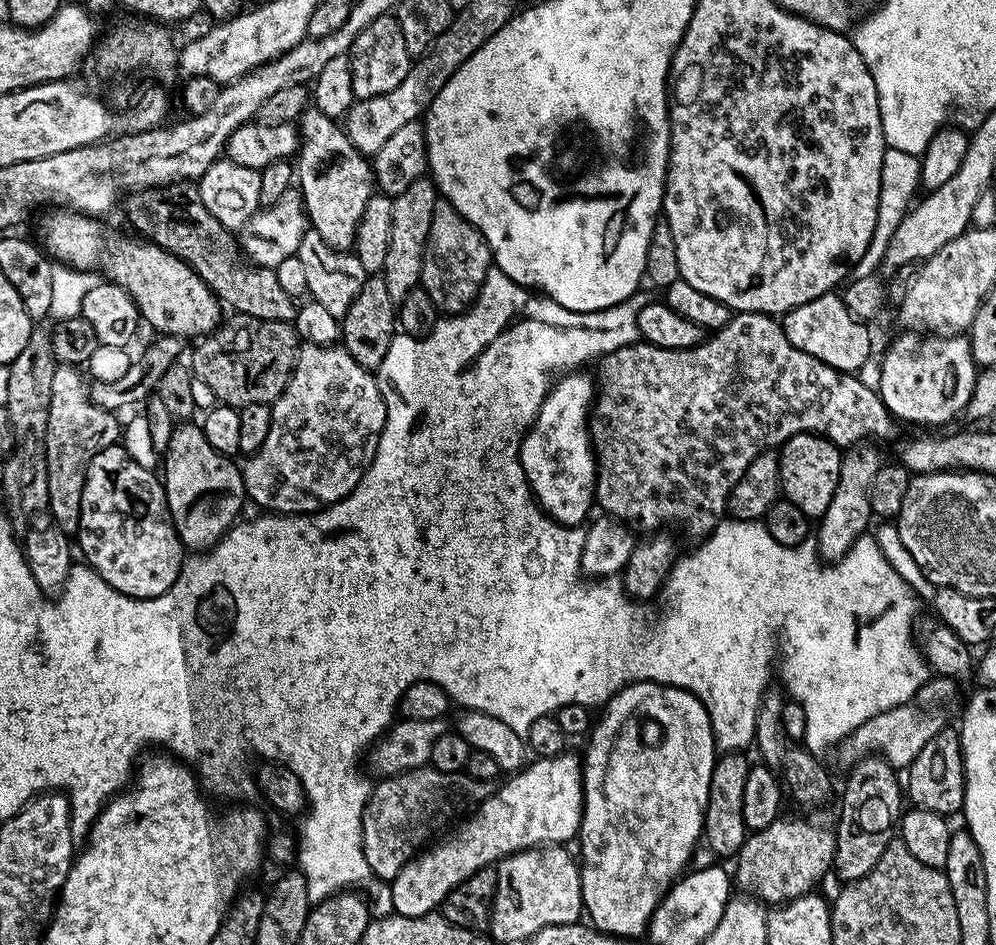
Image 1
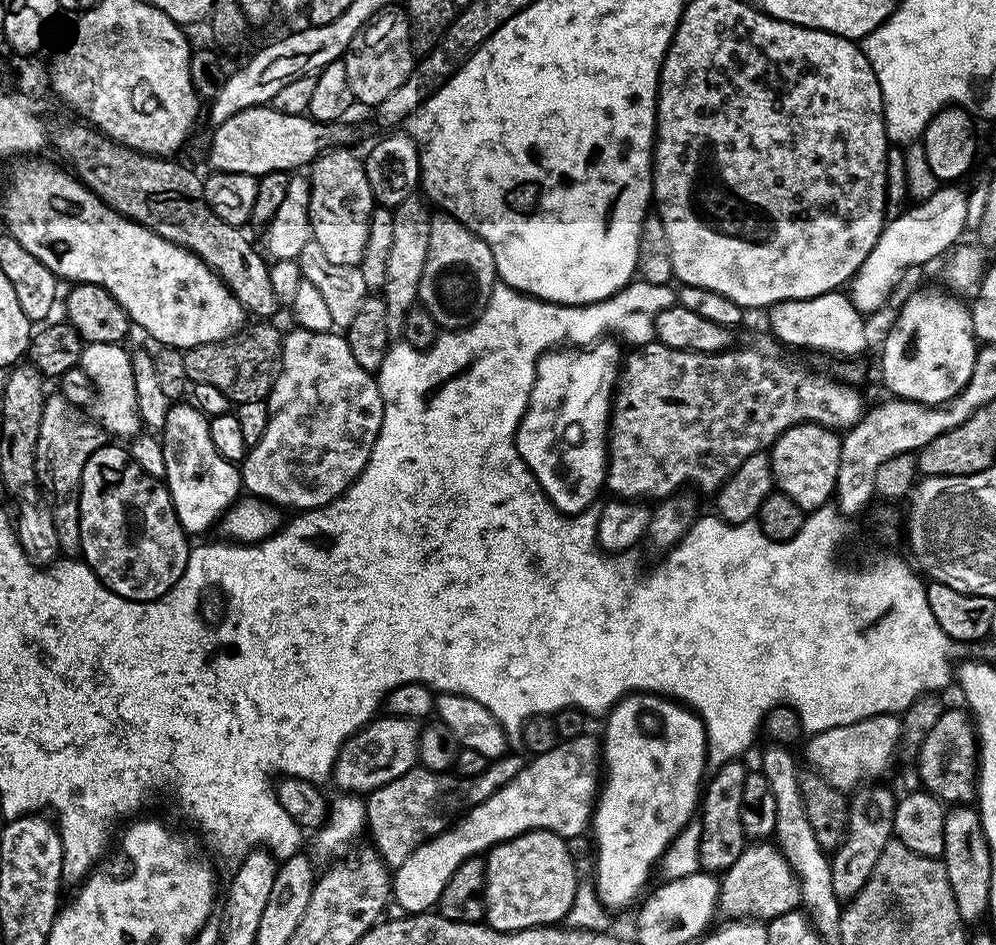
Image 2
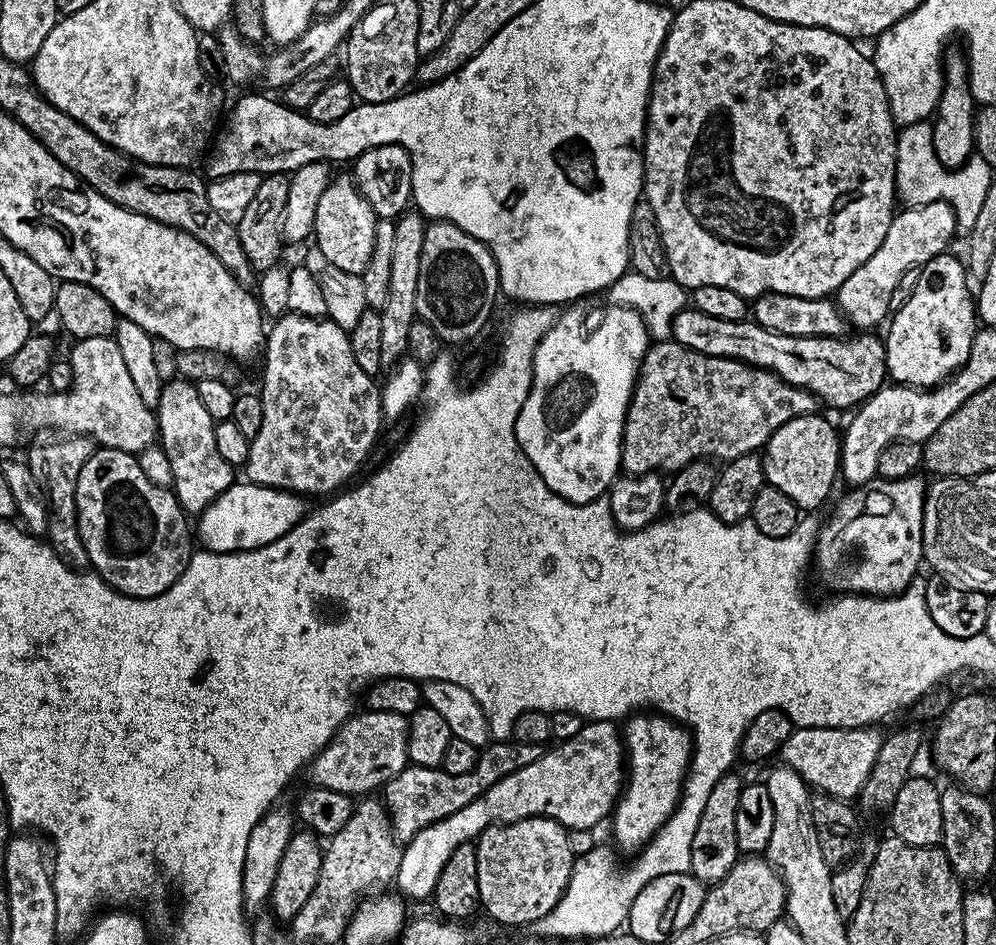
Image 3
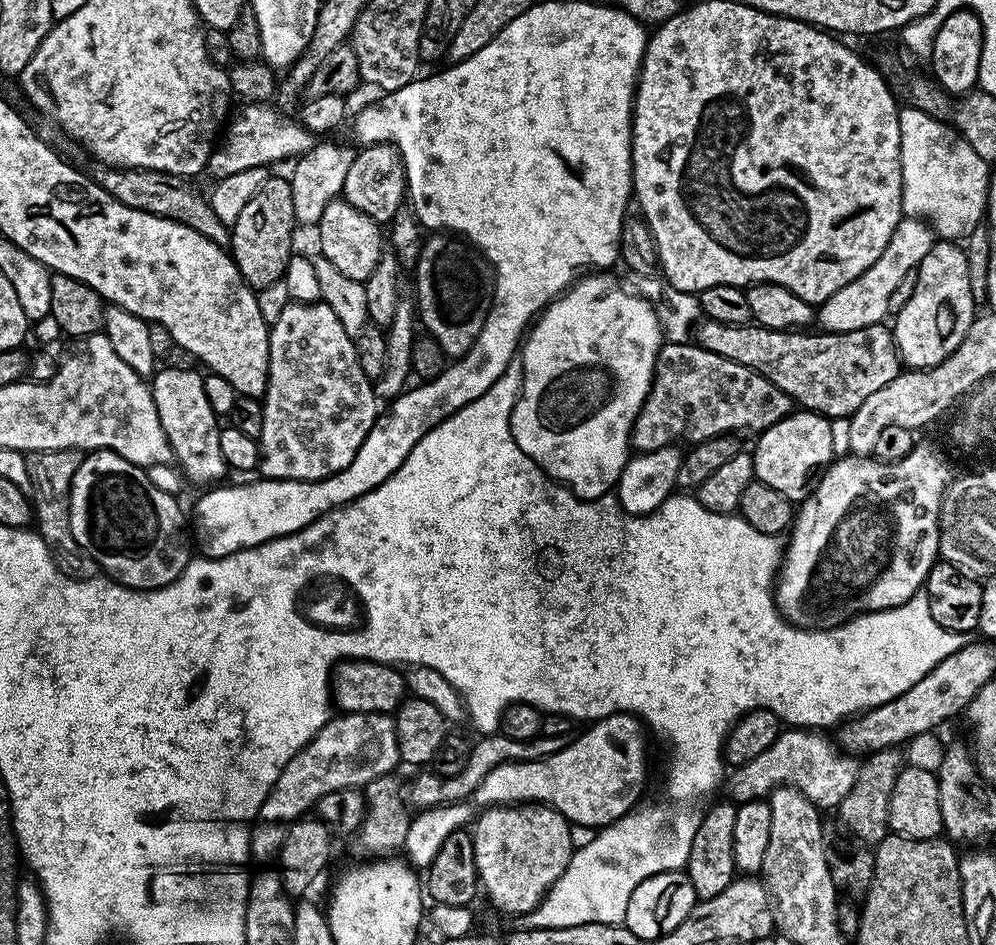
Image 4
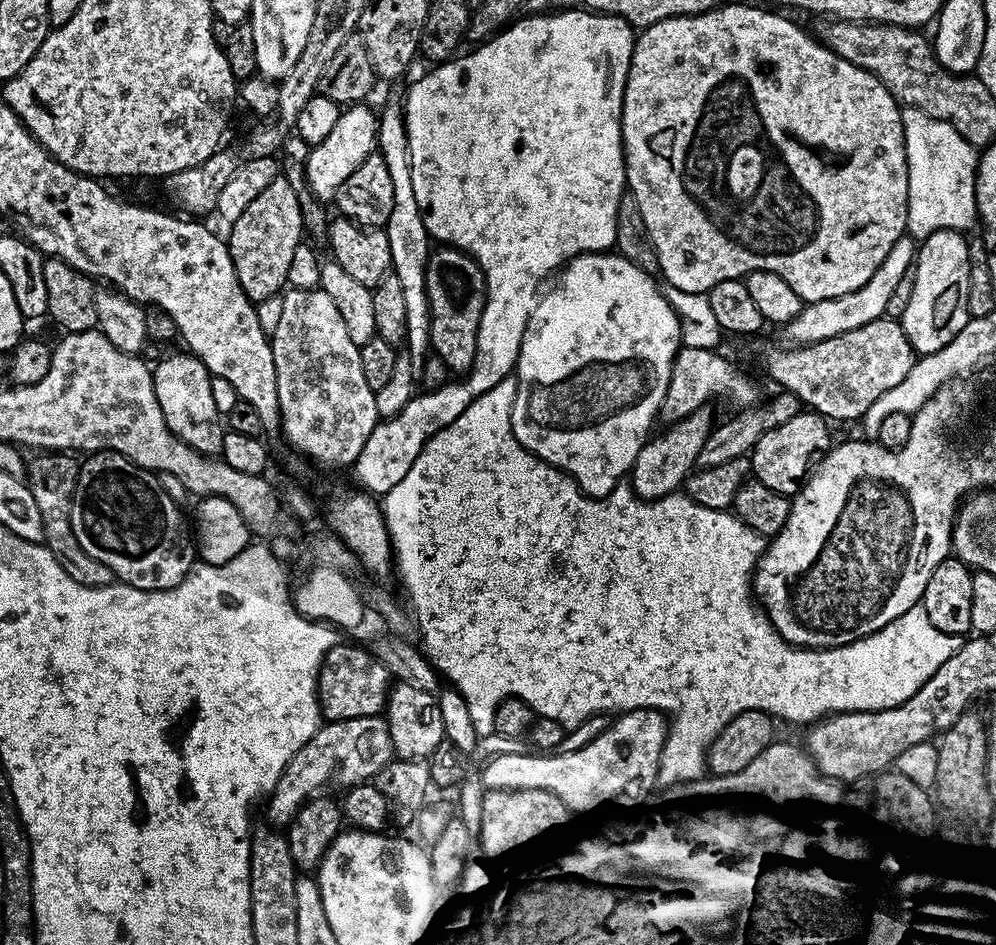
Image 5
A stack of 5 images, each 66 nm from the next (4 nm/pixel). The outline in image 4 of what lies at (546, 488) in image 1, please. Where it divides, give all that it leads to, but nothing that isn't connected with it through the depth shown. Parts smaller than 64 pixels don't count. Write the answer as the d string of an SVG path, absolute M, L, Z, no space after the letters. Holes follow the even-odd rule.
M612 274L581 275L571 288L561 292L547 308L539 313L538 319L527 329L522 340L522 351L518 356L520 373L523 374L524 381L520 384L520 396L512 411L514 442L518 442L521 450L543 472L548 473L553 480L563 484L565 488L569 488L581 500L597 500L599 496L609 495L615 489L616 481L619 480L626 462L630 459L632 427L646 402L648 391L652 388L652 379L656 373L656 359L662 347L662 333L653 301L645 300L643 296L627 287L624 289L614 277L608 275Z

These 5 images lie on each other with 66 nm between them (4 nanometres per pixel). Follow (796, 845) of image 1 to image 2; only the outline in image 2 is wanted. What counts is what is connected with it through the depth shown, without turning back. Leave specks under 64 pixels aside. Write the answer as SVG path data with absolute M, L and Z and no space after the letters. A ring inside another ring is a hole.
M752 842L738 854L738 862L727 868L718 880L718 912L729 921L767 922L801 907L800 878L772 842Z

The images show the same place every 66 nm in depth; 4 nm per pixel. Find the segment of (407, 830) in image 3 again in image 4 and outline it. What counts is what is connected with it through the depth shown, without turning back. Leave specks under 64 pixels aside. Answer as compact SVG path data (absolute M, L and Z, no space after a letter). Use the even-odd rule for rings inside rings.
M503 734L495 736L480 736L472 744L472 753L466 762L466 770L462 774L453 776L440 776L431 770L424 770L421 776L410 780L410 804L413 809L443 808L445 804L458 804L467 801L475 793L479 784L484 781L486 774L494 770L499 764L521 764L527 760L542 760L546 756L552 756L562 747L560 740L555 740L546 735L535 736L533 740L519 740Z

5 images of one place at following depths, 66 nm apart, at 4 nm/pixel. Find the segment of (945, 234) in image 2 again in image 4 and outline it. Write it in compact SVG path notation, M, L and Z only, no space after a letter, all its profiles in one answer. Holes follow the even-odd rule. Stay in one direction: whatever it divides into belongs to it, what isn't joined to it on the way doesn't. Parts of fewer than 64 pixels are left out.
M919 218L901 219L900 225L894 230L890 242L886 242L886 250L878 254L878 262L870 266L854 282L846 282L842 290L830 294L818 308L818 324L826 332L845 332L846 330L862 330L862 326L874 326L885 323L890 313L890 298L894 289L900 285L906 274L919 268L922 258L930 254L934 243L934 232L925 221Z

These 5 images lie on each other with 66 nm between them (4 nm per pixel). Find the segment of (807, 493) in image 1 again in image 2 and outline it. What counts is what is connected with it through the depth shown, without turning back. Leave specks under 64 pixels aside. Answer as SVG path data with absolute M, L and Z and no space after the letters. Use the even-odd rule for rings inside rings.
M799 424L790 426L772 443L770 455L772 458L772 479L775 487L784 492L805 513L833 499L838 478L838 462L840 461L841 437L831 428L823 428L821 424Z

